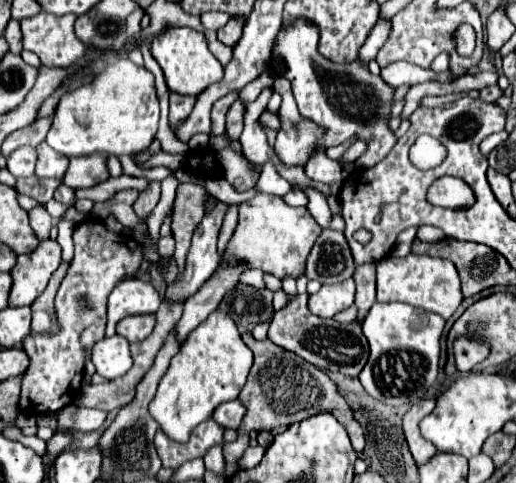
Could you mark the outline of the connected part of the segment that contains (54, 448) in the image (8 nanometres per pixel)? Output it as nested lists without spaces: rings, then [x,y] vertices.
[[[56,431],[54,437],[48,441],[48,457],[44,457],[44,465],[48,467],[48,461],[52,457],[58,457],[58,453],[62,453],[70,445],[70,441],[72,441],[70,431]]]

